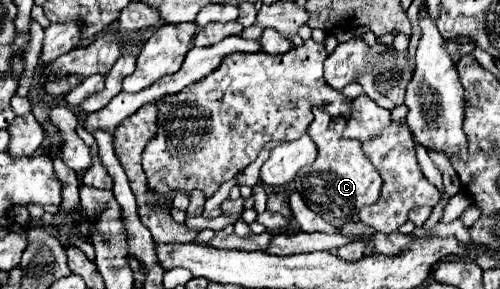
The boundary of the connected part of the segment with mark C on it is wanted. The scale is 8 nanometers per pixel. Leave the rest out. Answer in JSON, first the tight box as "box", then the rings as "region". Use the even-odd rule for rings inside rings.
{"box":[295,108,381,228],"region":[[[313,108],[313,116],[315,118],[309,124],[307,134],[317,144],[319,154],[311,166],[305,166],[297,172],[295,188],[301,194],[303,202],[313,212],[317,212],[323,220],[327,220],[335,228],[343,228],[359,214],[363,206],[369,206],[375,200],[379,200],[381,176],[363,154],[361,142],[343,136],[343,128],[345,128],[343,118],[337,118],[335,122],[331,116],[327,116],[327,112],[319,108]]]}

